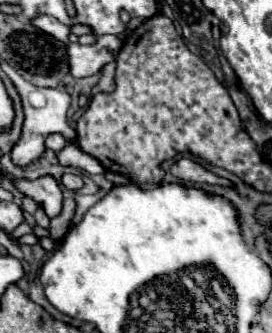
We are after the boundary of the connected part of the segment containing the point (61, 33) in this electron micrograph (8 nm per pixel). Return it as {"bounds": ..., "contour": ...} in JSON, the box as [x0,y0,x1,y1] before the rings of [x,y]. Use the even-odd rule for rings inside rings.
{"bounds":[32,16,70,42],"contour":[[[38,16],[32,20],[34,26],[38,26],[40,30],[44,30],[46,34],[54,36],[56,40],[60,42],[68,42],[68,36],[70,36],[70,28],[64,26],[62,22],[58,22],[56,18],[50,18],[50,16]]]}

